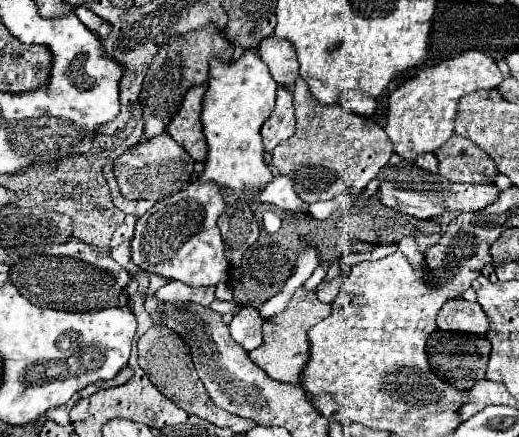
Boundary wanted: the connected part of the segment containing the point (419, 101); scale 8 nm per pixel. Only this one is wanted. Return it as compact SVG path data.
M468 50L442 64L418 70L388 98L386 134L394 144L394 152L404 160L414 160L422 152L436 152L454 134L458 100L476 90L496 88L500 82L502 72L496 62L478 50Z

